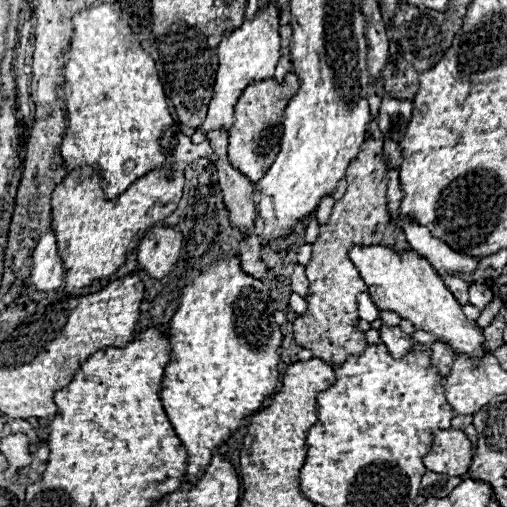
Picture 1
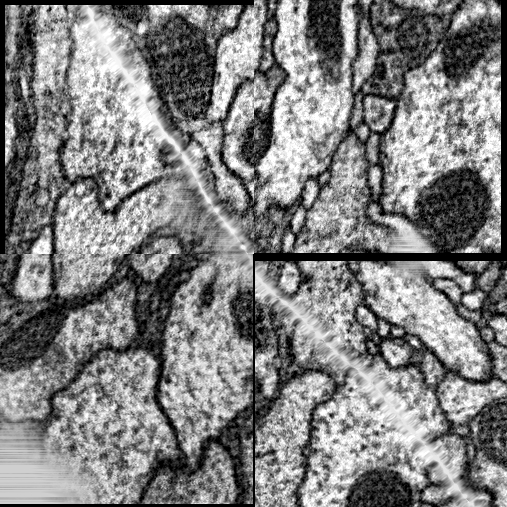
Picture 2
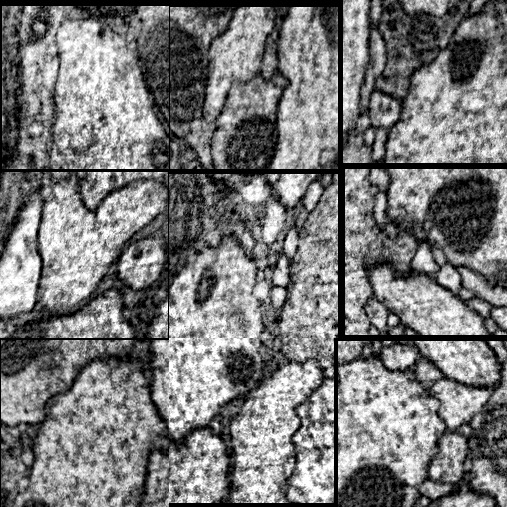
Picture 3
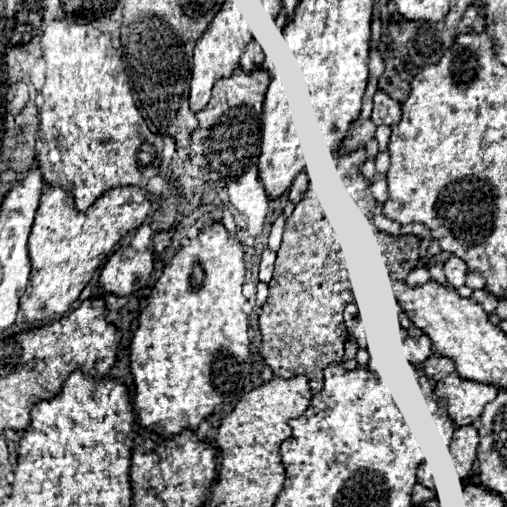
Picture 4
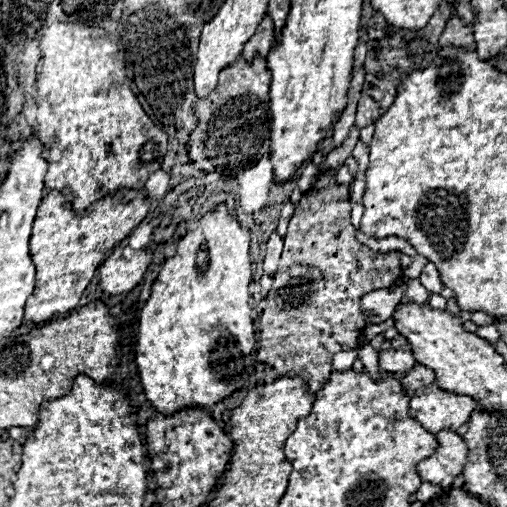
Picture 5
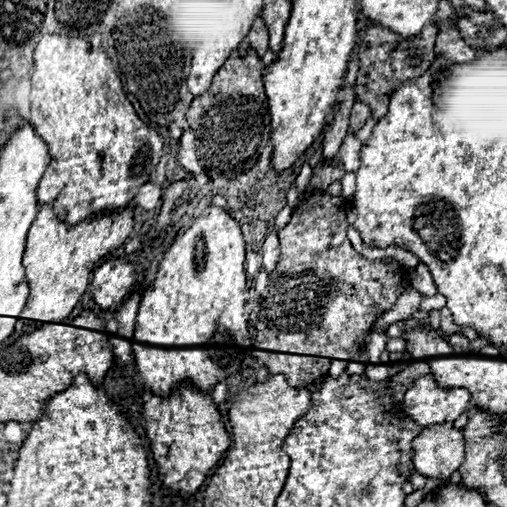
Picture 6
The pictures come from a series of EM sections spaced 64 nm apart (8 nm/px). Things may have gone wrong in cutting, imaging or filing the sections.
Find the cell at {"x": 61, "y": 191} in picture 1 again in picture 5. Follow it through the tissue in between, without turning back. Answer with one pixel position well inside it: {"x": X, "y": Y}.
{"x": 67, "y": 246}

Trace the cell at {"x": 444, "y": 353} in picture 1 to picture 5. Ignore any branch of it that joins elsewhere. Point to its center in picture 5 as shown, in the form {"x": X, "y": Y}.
{"x": 420, "y": 377}

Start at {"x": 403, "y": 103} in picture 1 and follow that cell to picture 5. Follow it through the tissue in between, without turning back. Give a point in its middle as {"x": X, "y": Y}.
{"x": 368, "y": 112}

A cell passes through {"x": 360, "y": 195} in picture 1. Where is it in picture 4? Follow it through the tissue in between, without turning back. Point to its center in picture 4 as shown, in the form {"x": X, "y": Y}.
{"x": 301, "y": 328}

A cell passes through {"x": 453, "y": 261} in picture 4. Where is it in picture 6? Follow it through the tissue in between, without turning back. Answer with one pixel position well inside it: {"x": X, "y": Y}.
{"x": 422, "y": 280}

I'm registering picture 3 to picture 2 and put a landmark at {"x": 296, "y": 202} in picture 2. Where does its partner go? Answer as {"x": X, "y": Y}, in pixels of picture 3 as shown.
{"x": 304, "y": 211}

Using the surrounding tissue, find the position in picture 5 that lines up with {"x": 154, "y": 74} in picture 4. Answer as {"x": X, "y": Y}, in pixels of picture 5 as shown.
{"x": 163, "y": 70}

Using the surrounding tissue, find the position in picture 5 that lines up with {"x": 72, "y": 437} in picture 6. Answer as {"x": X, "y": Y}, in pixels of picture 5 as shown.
{"x": 71, "y": 444}

